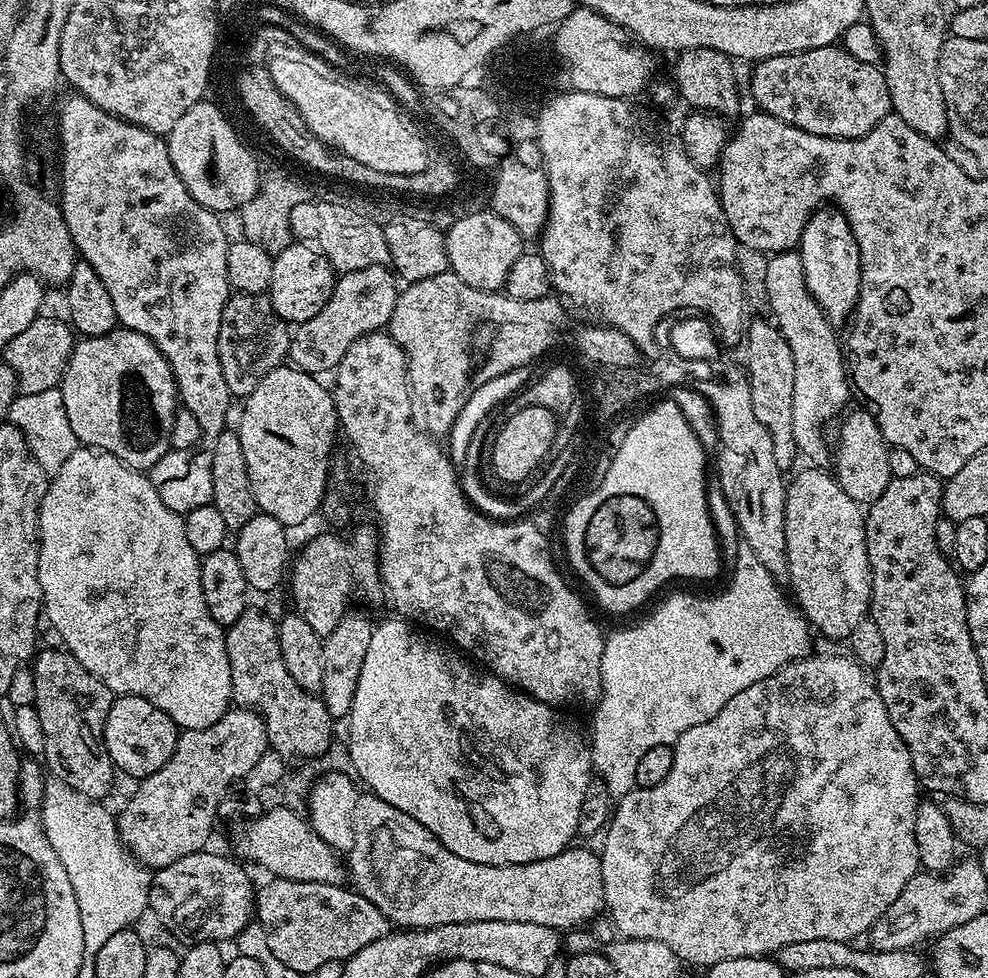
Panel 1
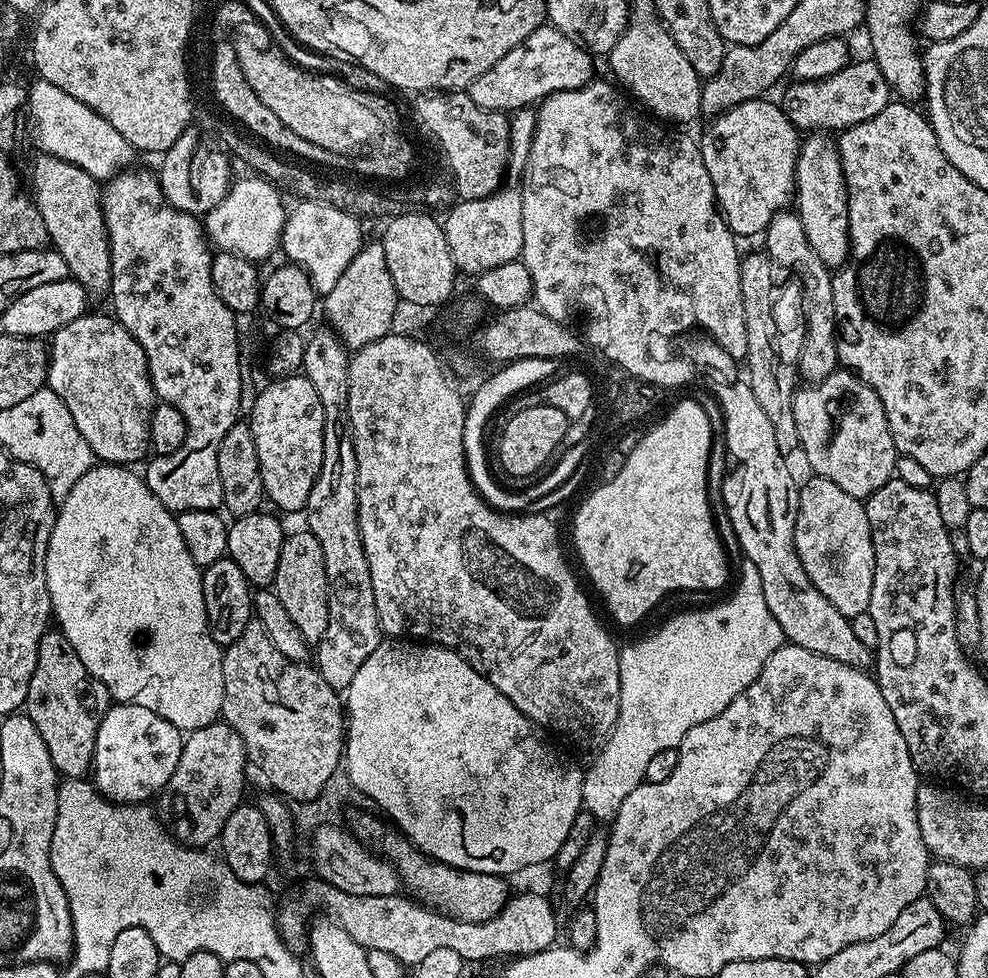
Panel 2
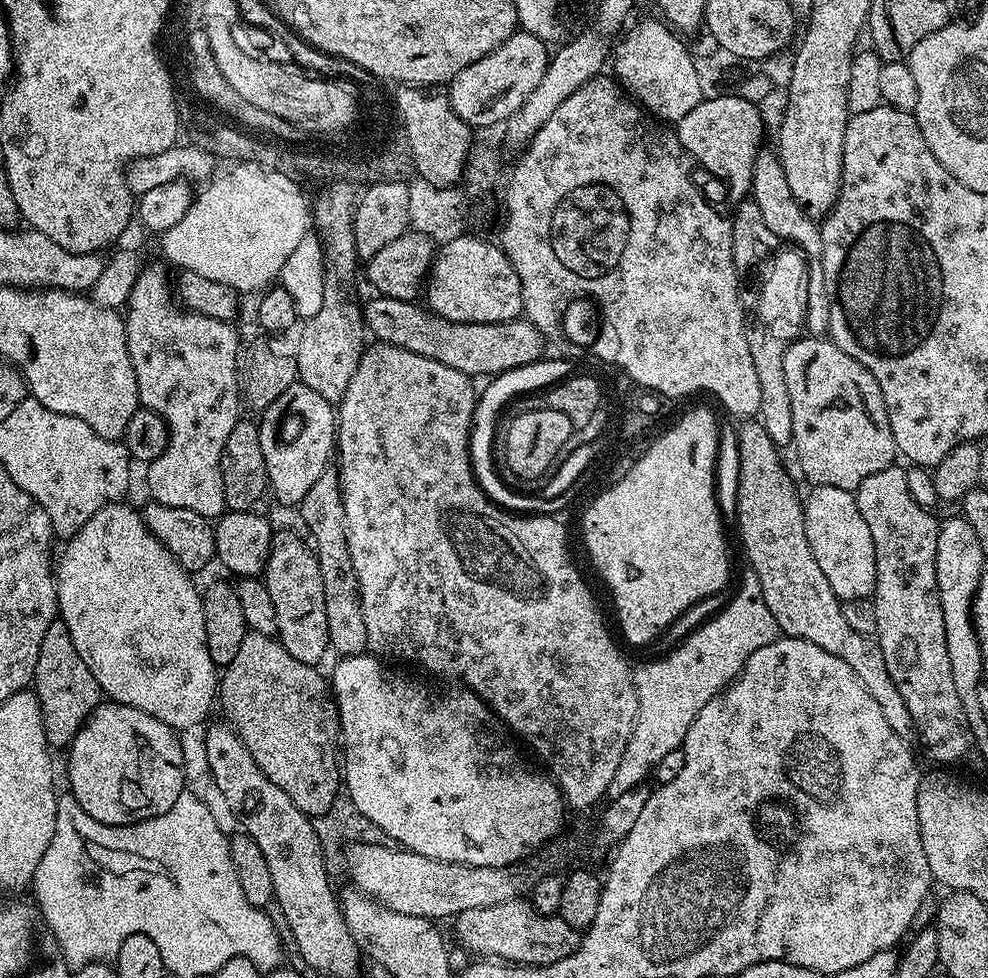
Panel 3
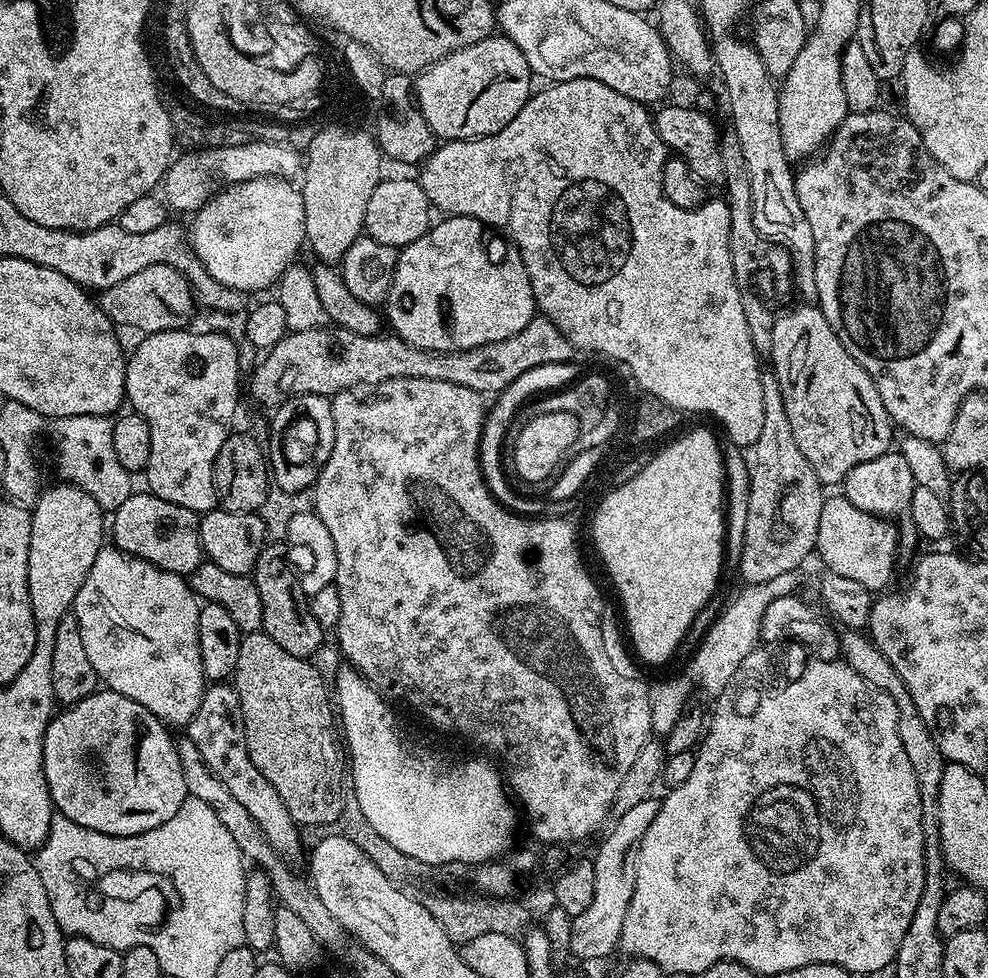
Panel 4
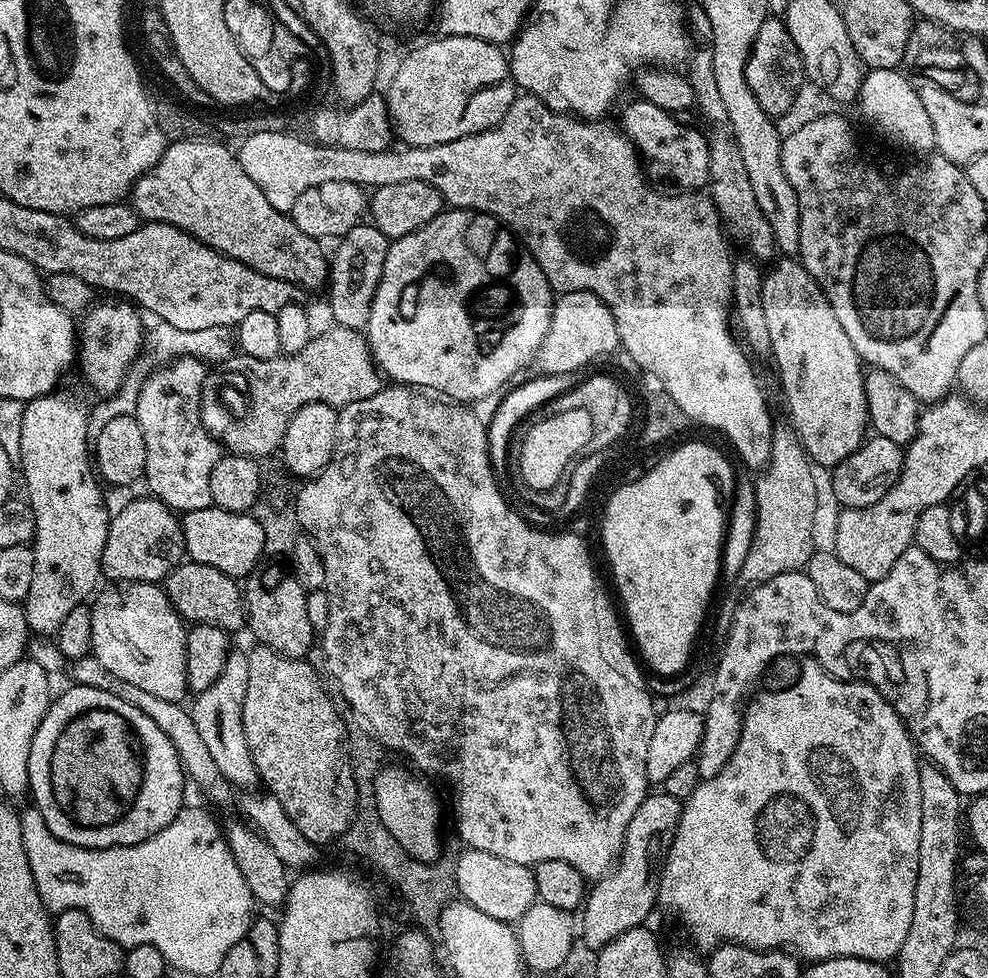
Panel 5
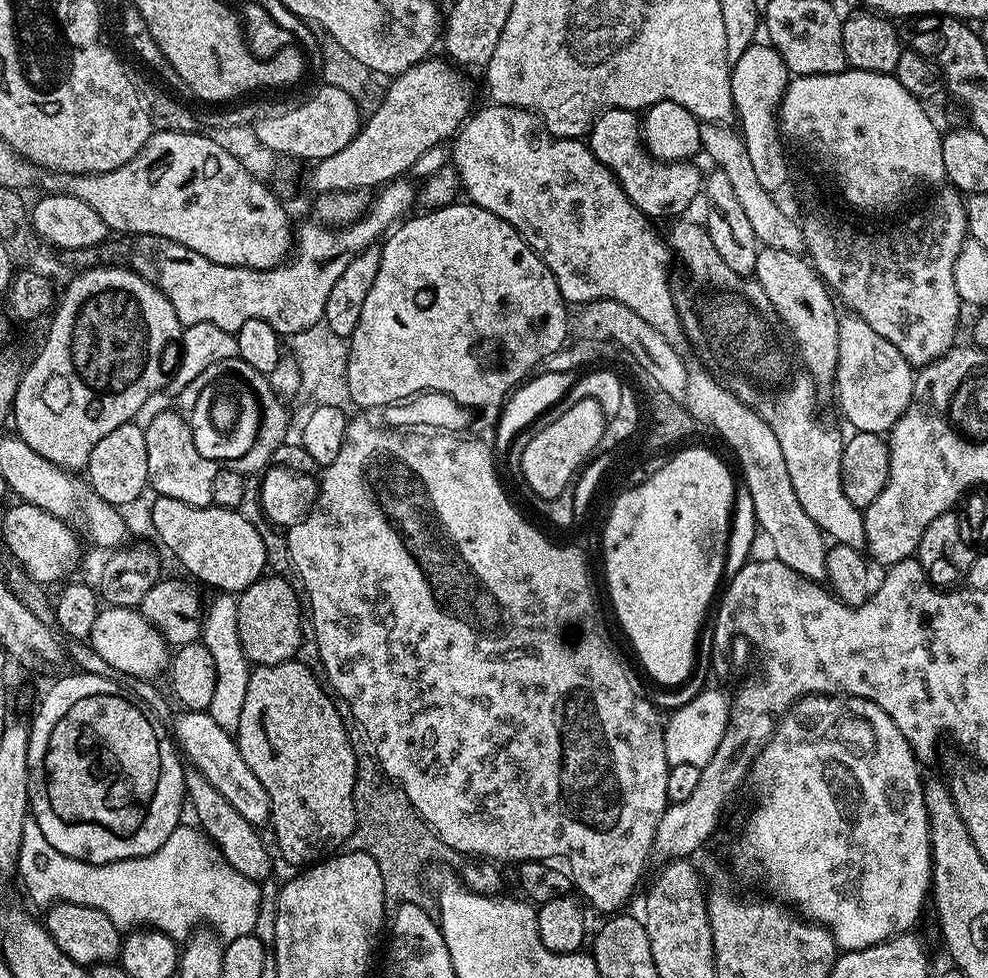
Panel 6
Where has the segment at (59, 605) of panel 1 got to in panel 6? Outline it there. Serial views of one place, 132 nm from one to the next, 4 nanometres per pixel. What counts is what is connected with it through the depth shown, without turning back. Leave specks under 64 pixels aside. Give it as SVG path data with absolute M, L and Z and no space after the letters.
M101 607L98 618L94 618L94 630L90 637L93 650L106 662L125 674L142 680L152 680L168 667L170 646L164 635L155 628L136 608Z

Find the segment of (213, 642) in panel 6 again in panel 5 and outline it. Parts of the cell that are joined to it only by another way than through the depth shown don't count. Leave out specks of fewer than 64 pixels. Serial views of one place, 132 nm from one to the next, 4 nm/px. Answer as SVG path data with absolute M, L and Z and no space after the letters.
M229 651L226 666L218 682L210 686L210 690L195 693L190 711L194 718L194 726L198 726L198 735L202 737L209 753L214 758L218 770L237 789L252 790L260 784L260 775L254 766L254 758L250 754L250 746L246 742L246 730L242 726L242 706L246 698L246 682L250 682L250 662L247 651Z

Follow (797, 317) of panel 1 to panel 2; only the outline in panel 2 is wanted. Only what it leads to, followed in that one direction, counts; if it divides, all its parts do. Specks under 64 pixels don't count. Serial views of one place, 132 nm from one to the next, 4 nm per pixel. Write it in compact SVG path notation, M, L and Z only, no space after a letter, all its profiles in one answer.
M795 211L777 212L775 218L764 229L763 240L765 244L763 247L768 256L780 268L781 266L793 268L797 272L795 275L798 277L804 310L804 345L800 351L799 375L808 382L822 380L832 372L837 371L840 359L836 349L833 273L824 265L822 258L818 258L818 254L814 254L814 246L810 246L810 238L806 238L806 230Z

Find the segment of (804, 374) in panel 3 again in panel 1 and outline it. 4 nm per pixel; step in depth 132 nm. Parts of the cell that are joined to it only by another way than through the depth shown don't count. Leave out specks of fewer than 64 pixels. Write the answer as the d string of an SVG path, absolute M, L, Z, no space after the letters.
M849 411L839 421L840 433L837 434L836 440L834 436L834 475L842 490L846 490L852 500L861 506L867 506L882 498L882 490L886 490L894 477L890 474L890 446L885 442L882 430L878 430L878 422L872 417L871 411L863 411Z

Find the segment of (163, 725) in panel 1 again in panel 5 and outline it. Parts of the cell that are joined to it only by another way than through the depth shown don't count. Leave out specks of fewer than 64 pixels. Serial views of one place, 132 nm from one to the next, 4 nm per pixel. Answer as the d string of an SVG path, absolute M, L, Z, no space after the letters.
M73 683L61 696L57 695L49 704L34 738L30 742L30 762L28 763L28 792L32 796L31 803L42 814L42 822L50 826L50 834L67 844L73 844L79 848L113 848L114 846L130 846L158 834L179 814L181 808L185 807L184 784L186 777L184 769L180 766L180 759L166 734L154 722L154 718L148 718L142 710L135 706L130 706L127 702L122 702L112 694L103 690L98 690L92 686Z

